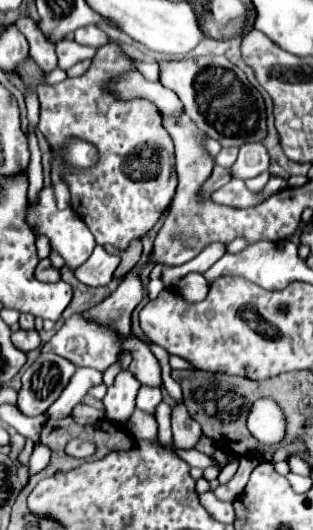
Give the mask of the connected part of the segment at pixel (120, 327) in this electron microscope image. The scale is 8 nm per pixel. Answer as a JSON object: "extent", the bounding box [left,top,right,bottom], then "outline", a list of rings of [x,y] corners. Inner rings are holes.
{"extent":[92,268,144,334],"outline":[[[134,268],[132,272],[128,272],[120,282],[120,286],[116,288],[116,292],[92,308],[94,318],[98,316],[100,322],[110,324],[120,334],[130,332],[130,314],[144,296],[142,282],[138,280],[138,272],[140,268]]]}

